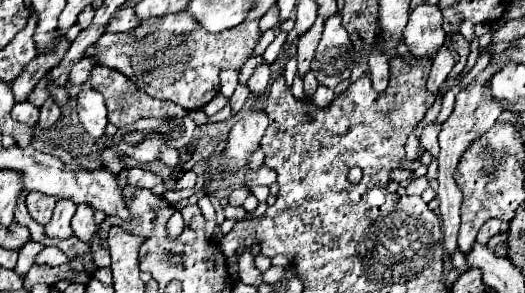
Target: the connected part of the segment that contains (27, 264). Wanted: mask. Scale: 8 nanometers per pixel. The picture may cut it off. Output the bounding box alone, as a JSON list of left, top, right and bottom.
[16,241,44,273]

